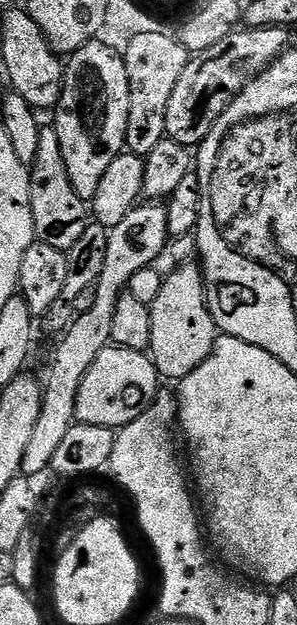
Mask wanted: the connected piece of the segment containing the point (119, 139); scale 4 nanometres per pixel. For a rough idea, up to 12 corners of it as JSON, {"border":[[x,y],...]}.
{"border":[[69,54],[52,113],[72,187],[93,199],[126,149],[126,59]]}

